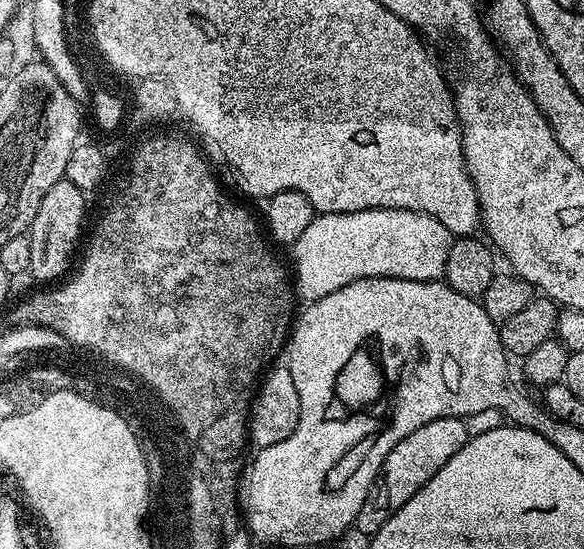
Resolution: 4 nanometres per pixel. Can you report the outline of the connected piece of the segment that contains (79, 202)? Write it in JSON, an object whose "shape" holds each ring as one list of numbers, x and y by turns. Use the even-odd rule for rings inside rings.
{"shape":[[66,179,55,182,55,186,43,194,43,202,39,202,39,214,35,214,33,225,27,233,31,242,30,277,60,281,70,271,69,263,73,260,73,251,81,240,81,227,85,224,85,200,86,193]]}

